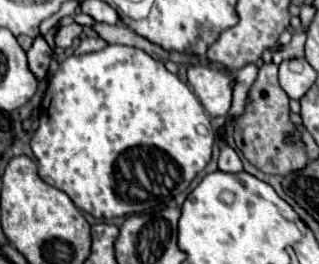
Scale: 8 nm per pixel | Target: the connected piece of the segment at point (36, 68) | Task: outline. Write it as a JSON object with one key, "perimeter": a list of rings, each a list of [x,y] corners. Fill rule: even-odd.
{"perimeter":[[[41,35],[35,37],[31,49],[27,51],[27,59],[29,59],[29,67],[35,73],[35,77],[45,79],[49,63],[51,63],[51,47],[47,45],[47,41]]]}

